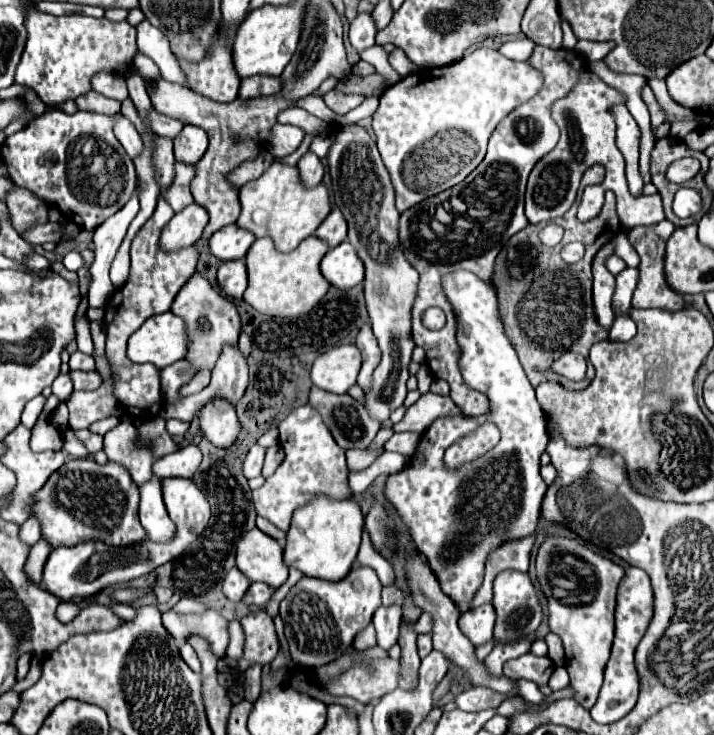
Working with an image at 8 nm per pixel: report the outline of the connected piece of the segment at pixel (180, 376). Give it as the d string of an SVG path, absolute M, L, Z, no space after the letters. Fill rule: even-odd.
M179 360L161 370L161 390L167 402L181 400L181 396L177 396L177 390L193 378L191 370L187 368L191 368L191 364L185 364L185 360Z

